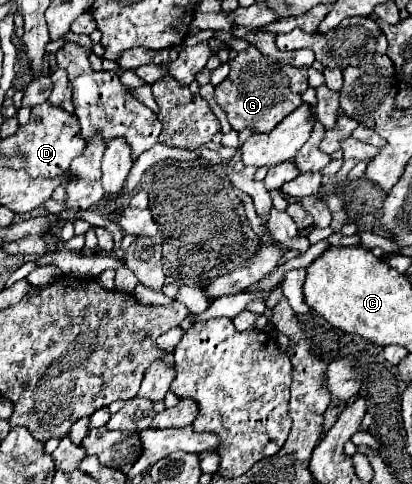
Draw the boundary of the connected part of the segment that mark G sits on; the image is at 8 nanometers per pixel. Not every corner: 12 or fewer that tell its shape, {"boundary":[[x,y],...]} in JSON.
{"boundary":[[253,44],[215,100],[233,130],[271,132],[303,102],[307,68]]}

